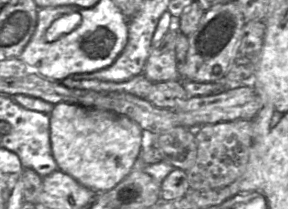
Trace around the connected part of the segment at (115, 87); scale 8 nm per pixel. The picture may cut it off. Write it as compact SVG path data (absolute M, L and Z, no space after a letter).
M143 73L121 82L102 81L97 79L74 80L68 77L61 82L63 85L70 88L93 91L126 92L140 98L146 98L152 85L152 82L148 80Z

